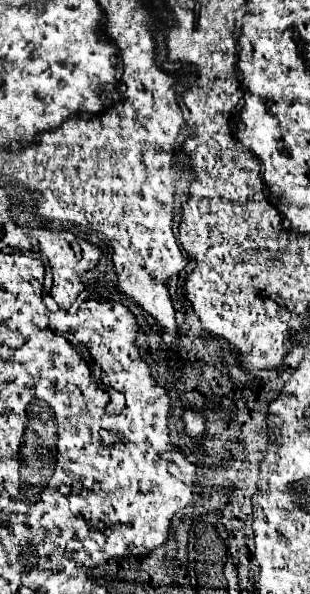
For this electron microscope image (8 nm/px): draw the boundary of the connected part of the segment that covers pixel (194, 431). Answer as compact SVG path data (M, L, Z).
M186 407L184 423L186 423L186 433L188 433L190 437L196 437L196 435L200 435L200 433L204 431L204 421L202 421L202 417L200 417L198 413L194 413L194 411L190 411L190 407Z

